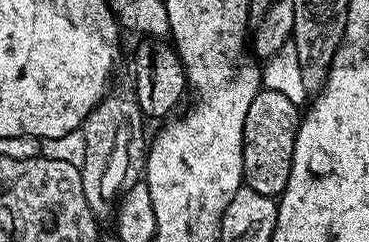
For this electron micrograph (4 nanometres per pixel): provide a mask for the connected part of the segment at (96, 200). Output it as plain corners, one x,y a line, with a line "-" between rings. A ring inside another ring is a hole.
130,83
123,84
120,88
112,87
109,94
103,97
102,102
87,115
87,120
81,129
85,138
85,162
79,165
79,173
81,186
85,186
85,202
89,204
89,210
96,221
103,222
106,216
107,219
114,217
120,196
125,190
140,183
144,175
149,140
148,137
143,137
143,123
145,117
135,97
135,89

